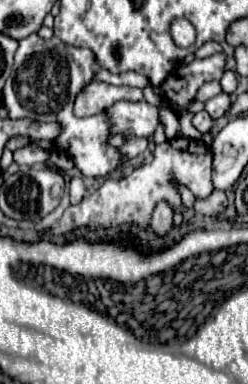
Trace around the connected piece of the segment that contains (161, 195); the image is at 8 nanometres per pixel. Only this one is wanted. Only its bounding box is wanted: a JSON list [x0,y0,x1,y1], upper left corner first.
[44,136,214,236]

